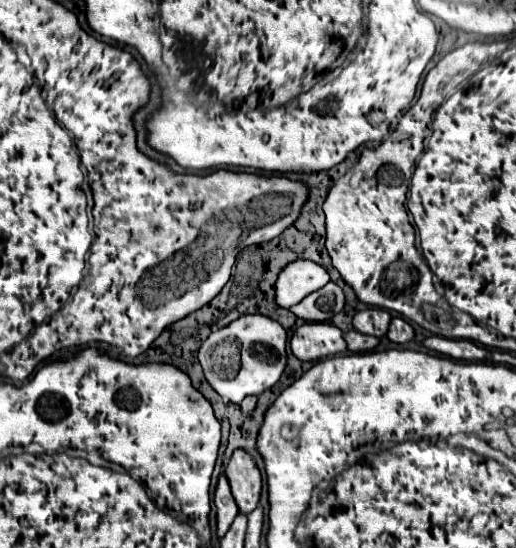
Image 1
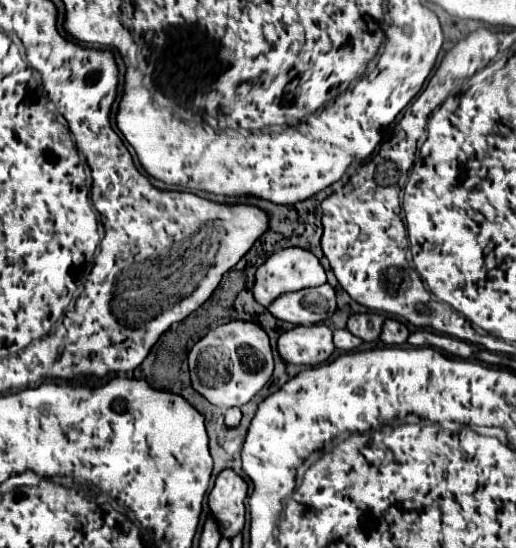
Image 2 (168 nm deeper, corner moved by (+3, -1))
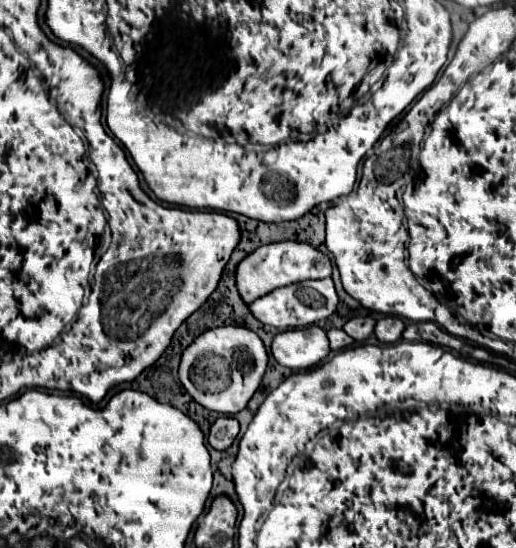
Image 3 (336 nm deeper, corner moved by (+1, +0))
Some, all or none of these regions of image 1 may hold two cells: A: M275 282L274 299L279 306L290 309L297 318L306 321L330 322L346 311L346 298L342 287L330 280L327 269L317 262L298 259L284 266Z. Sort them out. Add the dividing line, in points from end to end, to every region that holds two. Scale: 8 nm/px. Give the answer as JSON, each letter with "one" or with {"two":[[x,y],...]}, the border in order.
{"A":{"two":[[329,279],[320,288],[310,292],[289,308]]}}

